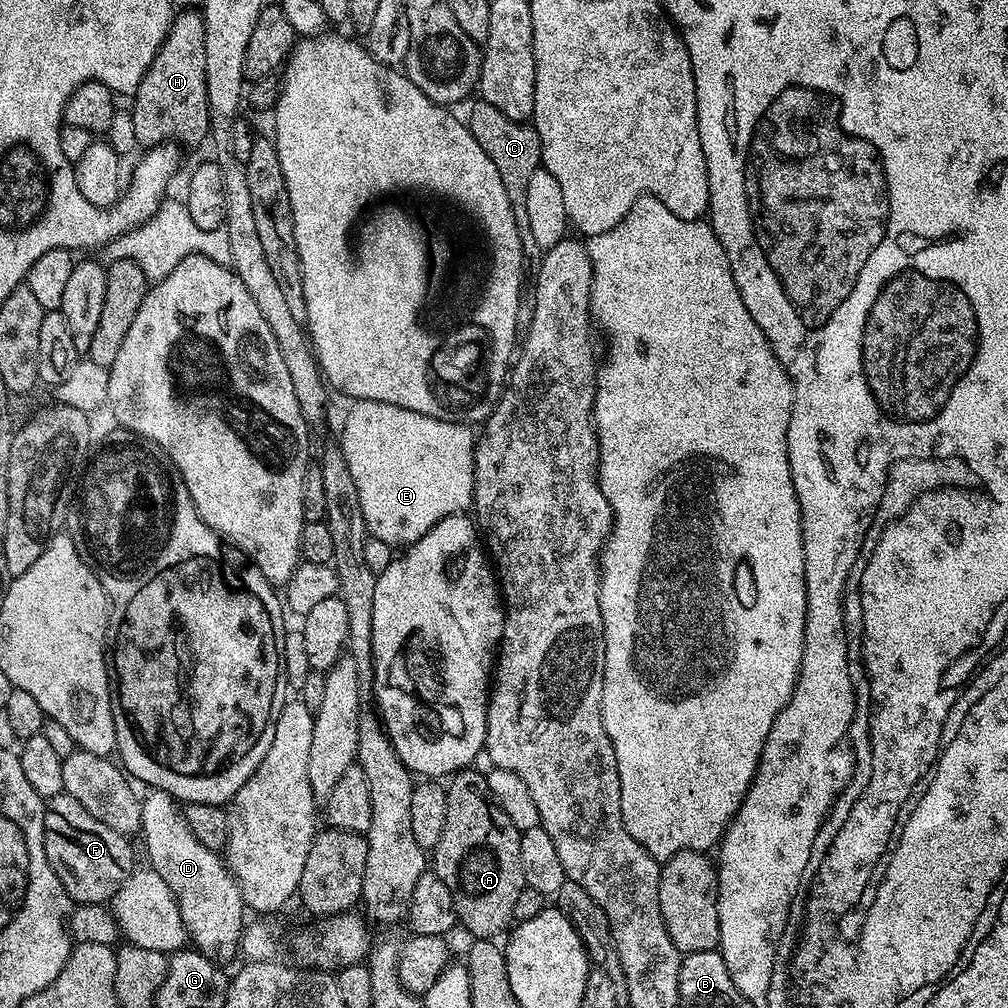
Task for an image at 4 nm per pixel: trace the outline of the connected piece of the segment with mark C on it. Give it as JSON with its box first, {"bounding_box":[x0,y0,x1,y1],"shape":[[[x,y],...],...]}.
{"bounding_box":[466,99,542,250],"shape":[[[477,99],[475,103],[476,105],[469,110],[468,116],[466,115],[470,134],[474,134],[478,146],[486,150],[490,162],[494,162],[498,175],[502,177],[502,186],[506,186],[506,198],[510,198],[522,246],[525,250],[535,249],[534,234],[530,234],[530,218],[526,211],[526,189],[534,170],[542,167],[538,134],[531,123],[506,118],[506,114],[502,114],[502,110],[498,110],[495,106],[490,106],[490,102]]]}

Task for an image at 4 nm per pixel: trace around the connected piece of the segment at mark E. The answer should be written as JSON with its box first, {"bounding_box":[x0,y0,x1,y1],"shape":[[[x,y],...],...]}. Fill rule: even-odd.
{"bounding_box":[338,398,477,546],"shape":[[[387,398],[381,400],[360,400],[357,399],[352,409],[344,416],[344,429],[340,432],[338,447],[341,454],[346,458],[350,478],[354,478],[354,490],[358,490],[358,502],[362,506],[362,518],[366,518],[368,535],[374,538],[382,538],[382,542],[393,546],[407,546],[418,542],[418,538],[425,536],[439,520],[445,520],[448,516],[454,516],[471,509],[474,504],[474,493],[476,490],[476,446],[477,437],[472,437],[473,429],[467,424],[455,420],[439,420],[426,414],[418,414],[414,410],[406,410],[394,406]]]}

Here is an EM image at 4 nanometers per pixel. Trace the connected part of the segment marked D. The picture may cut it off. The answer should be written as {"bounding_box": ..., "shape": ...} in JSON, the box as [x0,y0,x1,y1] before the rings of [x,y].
{"bounding_box":[140,790,246,962],"shape":[[[159,790],[147,794],[149,796],[143,797],[140,806],[140,823],[144,848],[152,859],[149,860],[150,867],[175,894],[184,929],[201,954],[217,962],[234,959],[236,952],[238,956],[240,937],[246,927],[246,905],[236,879],[228,871],[221,853],[207,848],[192,833],[176,797]]]}

